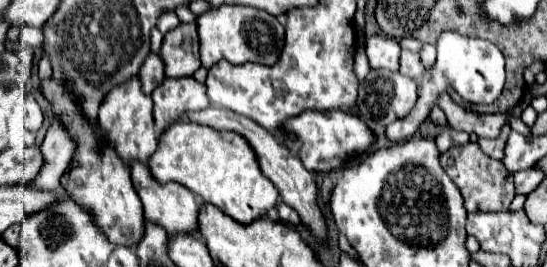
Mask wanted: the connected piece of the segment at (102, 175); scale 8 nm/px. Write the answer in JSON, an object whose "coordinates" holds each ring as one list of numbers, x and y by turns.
{"coordinates":[[90,127,86,135,78,135,78,139,82,139,82,147,78,149,78,155,74,155,70,171,62,177,66,193,92,215,110,243,134,249,144,237,144,211,130,179,130,167,126,167,122,159,114,159,114,155,94,155,94,127]]}

